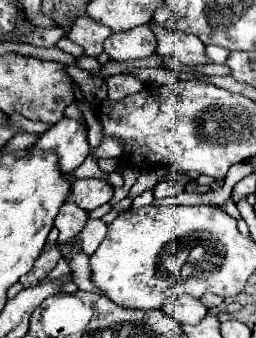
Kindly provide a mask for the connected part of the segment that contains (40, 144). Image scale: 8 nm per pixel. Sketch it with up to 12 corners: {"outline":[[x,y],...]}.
{"outline":[[61,118],[33,148],[55,152],[61,174],[89,156],[87,130]]}

